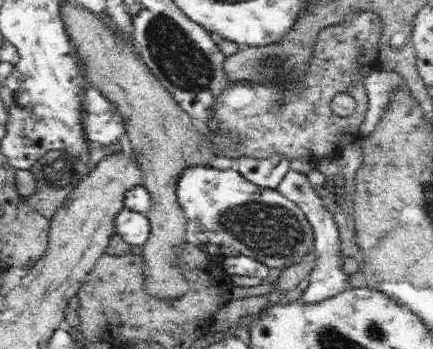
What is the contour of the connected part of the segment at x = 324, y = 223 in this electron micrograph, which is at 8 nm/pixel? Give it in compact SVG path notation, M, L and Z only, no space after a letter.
M289 170L285 174L285 178L278 184L276 190L288 200L299 206L299 209L308 218L314 232L313 252L316 253L315 268L313 268L309 277L309 285L305 288L304 295L299 299L303 304L317 304L323 302L325 298L333 298L336 294L347 290L351 284L348 280L348 275L343 272L341 266L344 264L346 257L339 253L339 229L335 223L334 214L331 214L326 206L327 200L323 199L317 190L314 190L309 183L308 177L305 174Z

